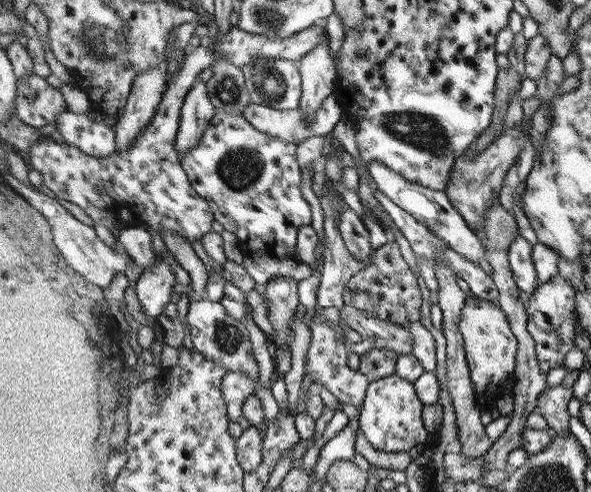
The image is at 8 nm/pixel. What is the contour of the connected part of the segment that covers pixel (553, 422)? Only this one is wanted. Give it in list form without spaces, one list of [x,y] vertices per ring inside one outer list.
[[[548,385],[538,395],[537,411],[547,420],[548,428],[555,434],[569,432],[570,416],[567,410],[567,403],[571,401],[571,390],[562,385]]]

